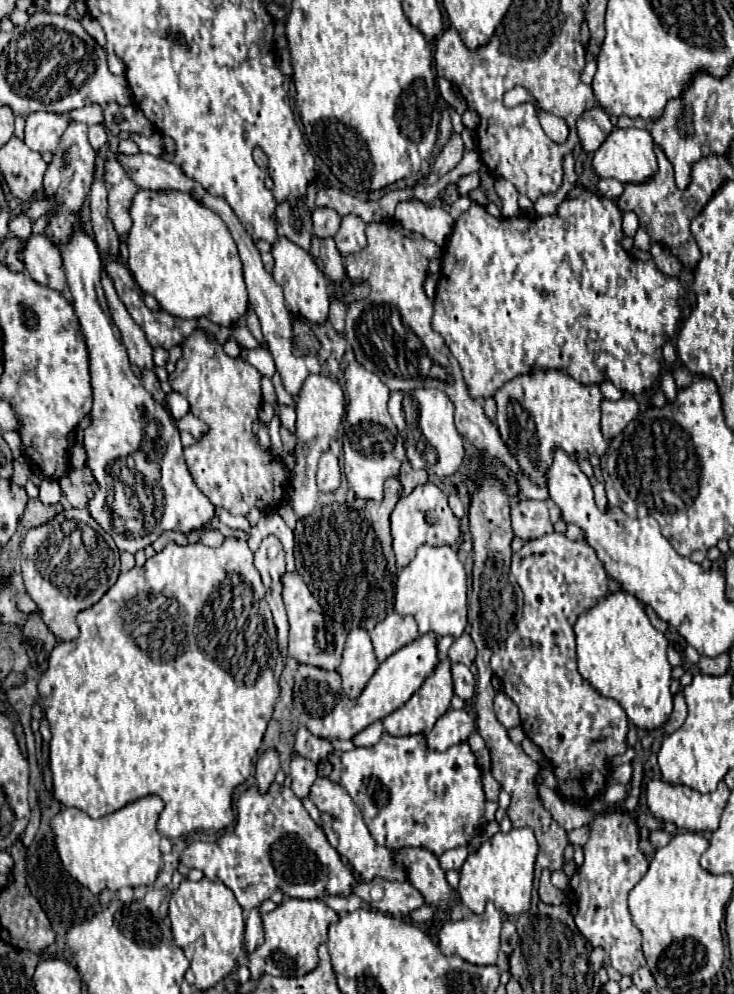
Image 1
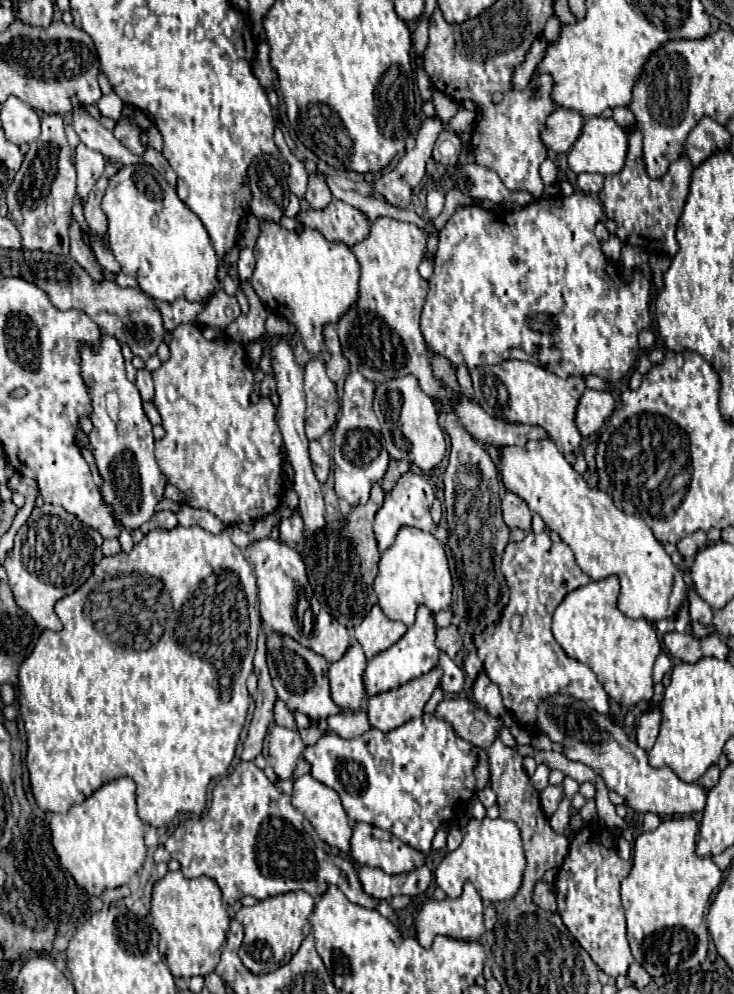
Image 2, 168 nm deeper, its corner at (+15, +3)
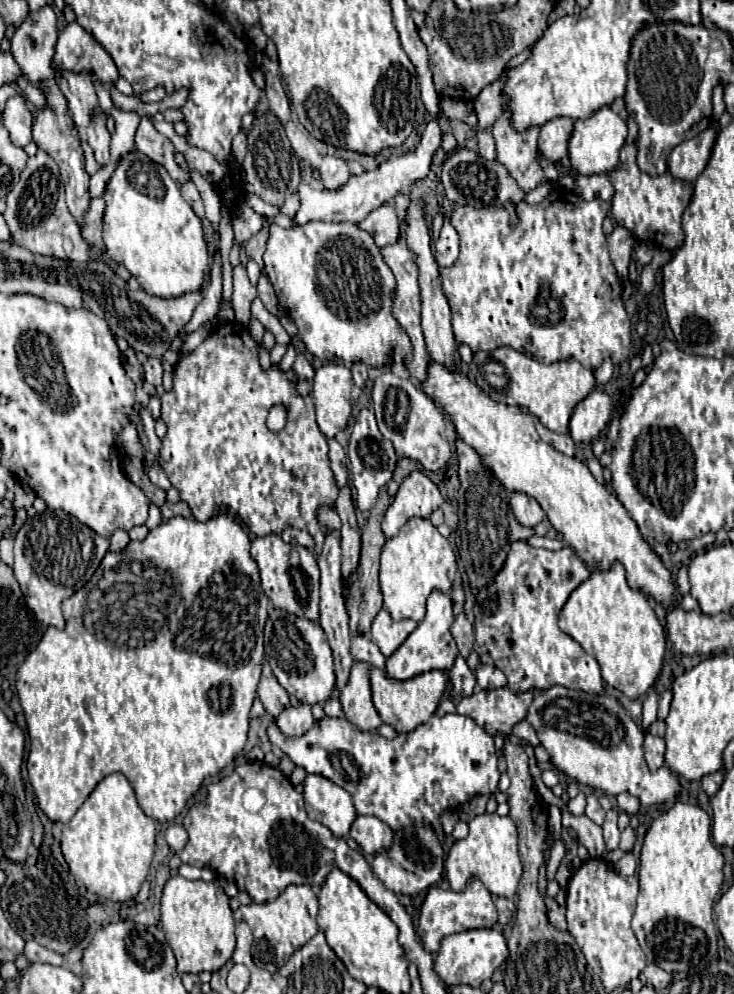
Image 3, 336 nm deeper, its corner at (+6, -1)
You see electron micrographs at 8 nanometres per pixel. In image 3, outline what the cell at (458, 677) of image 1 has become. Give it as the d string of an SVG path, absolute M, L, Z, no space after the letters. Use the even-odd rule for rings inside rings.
M457 656L455 666L449 670L449 680L461 696L471 696L475 690L475 674L469 670L467 662L463 656Z

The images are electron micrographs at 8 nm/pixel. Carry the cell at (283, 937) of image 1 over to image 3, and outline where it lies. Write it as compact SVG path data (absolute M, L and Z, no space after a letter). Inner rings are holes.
M301 884L301 886L287 886L279 898L265 902L265 904L249 904L249 906L239 906L233 916L235 920L245 920L251 930L253 930L253 938L255 938L255 946L253 946L253 962L259 968L265 968L269 972L277 972L287 960L289 956L301 948L305 942L309 942L315 934L317 934L317 894L313 892L311 886Z

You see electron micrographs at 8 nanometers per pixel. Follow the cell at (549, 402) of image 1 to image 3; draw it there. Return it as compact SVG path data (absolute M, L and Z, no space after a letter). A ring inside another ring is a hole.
M501 346L491 352L475 352L469 364L469 374L483 388L483 392L493 396L493 400L501 400L505 404L521 404L529 408L529 412L533 412L533 416L537 416L543 426L561 434L567 434L569 416L577 402L581 402L595 388L593 372L583 368L575 358L543 364L509 346Z

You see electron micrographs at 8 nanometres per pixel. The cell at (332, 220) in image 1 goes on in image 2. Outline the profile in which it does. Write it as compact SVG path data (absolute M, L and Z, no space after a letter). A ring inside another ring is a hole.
M310 176L308 182L308 192L306 192L306 202L310 204L312 210L326 210L328 204L332 202L332 194L326 186L326 182L318 176Z

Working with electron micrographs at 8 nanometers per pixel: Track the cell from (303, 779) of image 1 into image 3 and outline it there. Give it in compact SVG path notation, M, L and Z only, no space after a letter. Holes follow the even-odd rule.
M299 704L299 706L287 706L279 716L277 716L277 726L281 732L287 736L301 736L301 732L307 732L313 726L313 714L309 704Z

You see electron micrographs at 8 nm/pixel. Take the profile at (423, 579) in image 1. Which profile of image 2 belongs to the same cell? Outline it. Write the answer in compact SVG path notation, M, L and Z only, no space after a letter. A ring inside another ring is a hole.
M402 528L392 548L380 556L378 576L374 580L378 604L390 620L400 620L406 626L414 624L418 606L426 606L432 614L448 610L452 602L452 576L444 546L430 534L418 528Z

